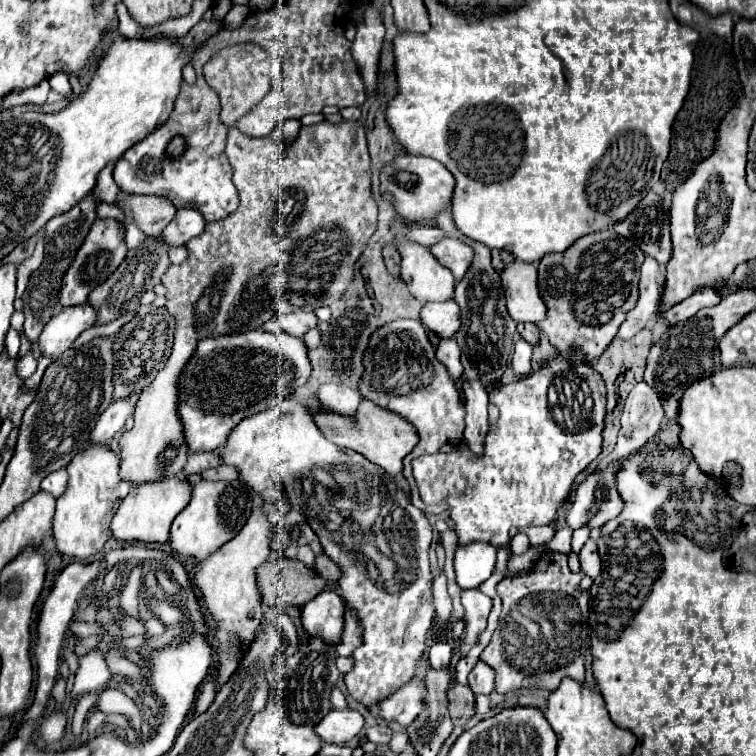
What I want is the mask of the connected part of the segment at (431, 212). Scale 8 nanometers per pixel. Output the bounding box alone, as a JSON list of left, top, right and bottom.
[380,154,454,222]

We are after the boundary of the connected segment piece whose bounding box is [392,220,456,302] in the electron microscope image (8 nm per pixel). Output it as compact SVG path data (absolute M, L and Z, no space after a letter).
M396 220L392 224L392 232L394 232L394 242L398 244L402 262L400 262L400 278L406 284L408 292L420 300L420 302L444 302L444 300L452 300L452 292L454 292L454 276L452 272L448 272L448 268L444 268L440 262L436 262L436 258L420 244L412 244L410 240L402 240L400 234L404 232L406 224L402 224L402 220Z

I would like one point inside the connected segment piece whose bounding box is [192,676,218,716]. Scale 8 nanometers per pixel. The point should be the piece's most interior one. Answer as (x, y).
(207, 693)

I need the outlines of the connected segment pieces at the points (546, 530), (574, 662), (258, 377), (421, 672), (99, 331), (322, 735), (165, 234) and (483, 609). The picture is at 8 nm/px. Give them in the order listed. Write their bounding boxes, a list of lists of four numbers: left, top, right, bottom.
[[520,526,554,546],[480,554,588,694],[178,330,310,452],[378,650,430,726],[72,310,135,348],[314,710,364,744],[160,208,206,246],[462,588,492,646]]

